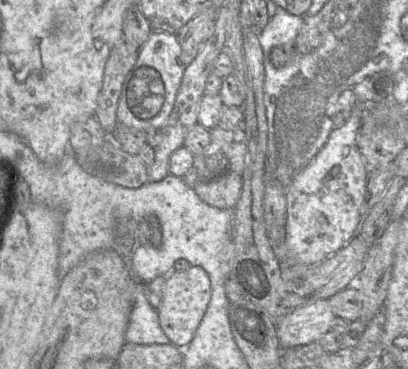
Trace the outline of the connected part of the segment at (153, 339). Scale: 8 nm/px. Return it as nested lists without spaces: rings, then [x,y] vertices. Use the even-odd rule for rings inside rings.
[[[137,279],[125,338],[133,344],[171,343],[161,328],[157,310],[148,300],[146,285]]]

